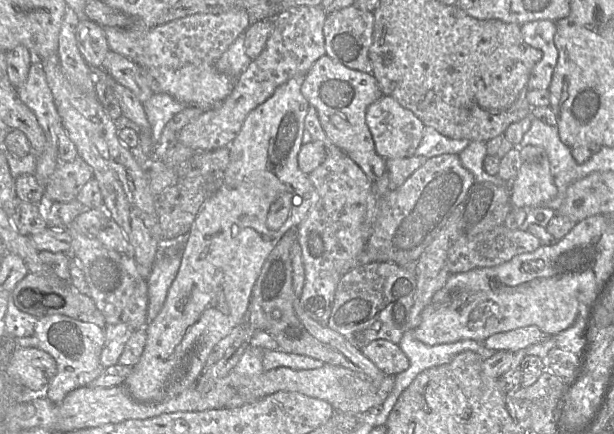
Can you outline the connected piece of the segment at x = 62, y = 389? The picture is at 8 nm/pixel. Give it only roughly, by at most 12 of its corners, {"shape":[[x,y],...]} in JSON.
{"shape":[[65,315],[38,318],[37,348],[56,375],[42,393],[55,404],[90,385],[105,333]]}

